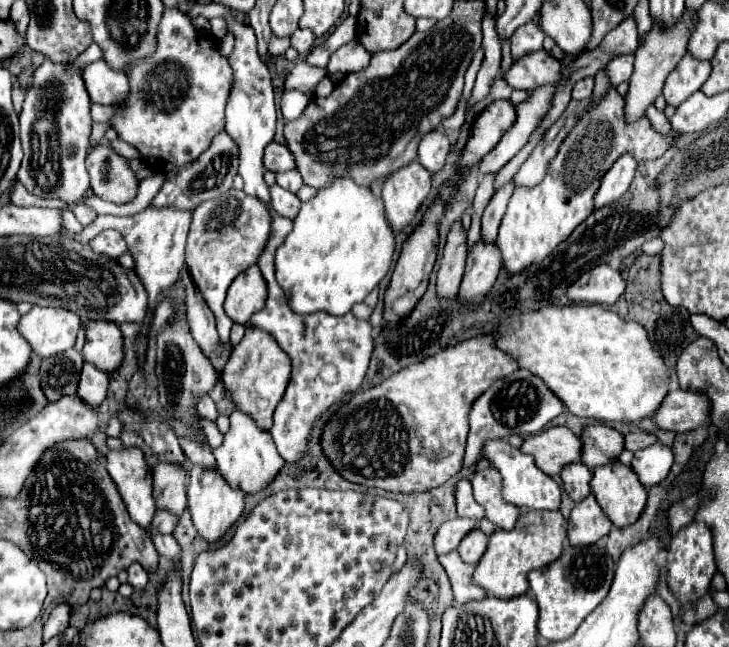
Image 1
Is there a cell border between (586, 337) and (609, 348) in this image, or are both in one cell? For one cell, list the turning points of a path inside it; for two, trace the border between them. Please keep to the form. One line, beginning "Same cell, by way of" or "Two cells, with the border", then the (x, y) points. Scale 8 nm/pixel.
Same cell, by way of (610, 346)

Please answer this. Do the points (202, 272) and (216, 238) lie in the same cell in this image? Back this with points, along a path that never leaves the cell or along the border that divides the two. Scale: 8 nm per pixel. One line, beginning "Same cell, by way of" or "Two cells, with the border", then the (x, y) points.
Same cell, by way of (216, 256)

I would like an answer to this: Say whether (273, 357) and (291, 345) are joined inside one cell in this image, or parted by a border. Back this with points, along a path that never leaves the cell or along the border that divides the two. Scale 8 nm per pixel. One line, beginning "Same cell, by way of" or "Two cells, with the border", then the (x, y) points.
Two cells, with the border (247, 329), (261, 329), (269, 333), (270, 337), (274, 338), (279, 348), (291, 361), (290, 380), (283, 399), (275, 410), (273, 427), (270, 431)

